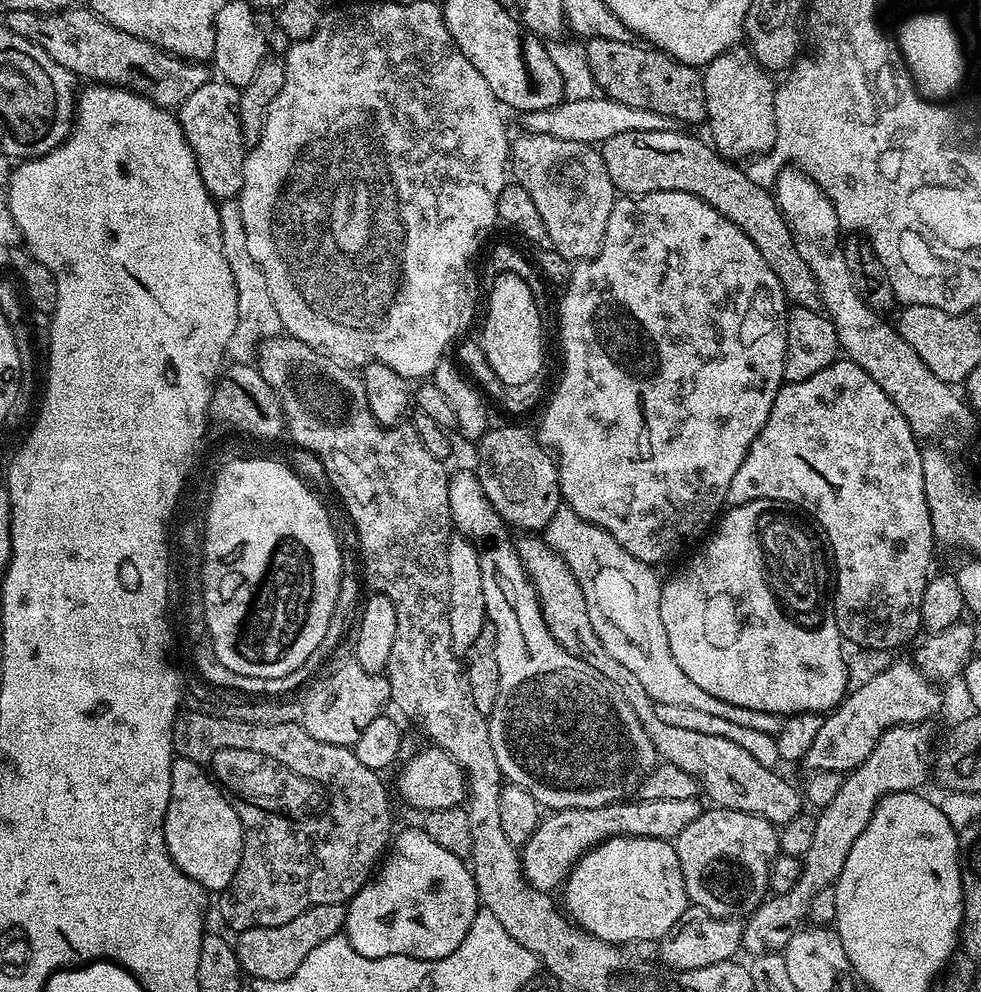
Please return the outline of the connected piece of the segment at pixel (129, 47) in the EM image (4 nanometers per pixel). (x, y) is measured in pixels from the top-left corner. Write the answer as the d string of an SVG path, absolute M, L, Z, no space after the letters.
M69 6L61 12L8 10L3 15L3 24L10 30L14 30L14 34L26 38L31 44L38 46L46 54L50 54L50 58L54 58L58 66L66 66L66 70L70 70L73 76L77 78L85 76L85 81L97 84L126 87L144 96L150 102L154 102L160 108L179 109L180 104L186 102L186 98L190 98L194 90L198 90L198 86L206 86L206 82L210 79L210 68L207 63L183 60L181 56L173 56L171 52L165 52L156 44L146 42L134 34L126 34L126 30L118 30L118 26L110 26L110 22L106 22L86 6L80 6L80 8Z

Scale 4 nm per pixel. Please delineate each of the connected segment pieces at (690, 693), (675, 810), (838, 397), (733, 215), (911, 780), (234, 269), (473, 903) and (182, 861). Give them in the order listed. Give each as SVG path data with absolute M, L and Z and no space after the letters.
M561 506L550 518L542 533L544 540L570 566L578 586L582 586L582 598L586 598L586 610L590 610L590 626L594 626L594 634L598 634L598 642L606 646L606 651L622 666L632 671L638 682L650 698L657 704L670 706L691 706L694 710L703 710L715 714L718 718L726 718L726 722L734 722L738 726L746 726L746 730L758 730L762 734L777 736L782 730L785 717L776 712L766 710L750 710L746 706L734 706L730 702L722 702L722 698L714 698L714 694L706 694L702 686L690 682L686 674L682 674L682 666L674 662L674 654L670 654L670 642L666 638L666 626L662 626L662 610L660 609L661 577L656 577L653 565L638 562L634 554L626 554L622 546L606 530L578 518L574 510Z
M658 798L657 800L626 799L618 804L602 806L601 808L567 808L561 812L553 811L541 819L538 830L522 845L520 852L520 867L524 869L524 879L527 880L531 888L536 888L539 892L549 894L555 893L568 879L572 867L577 864L594 846L598 846L603 840L609 840L615 836L649 836L659 840L675 841L677 834L694 818L698 818L702 811L702 805L699 799L690 798Z
M840 358L836 363L826 366L826 370L818 370L814 378L806 378L802 382L788 382L781 386L774 398L774 406L770 406L768 421L762 426L758 438L754 438L742 466L734 470L734 478L730 481L727 499L729 505L745 504L751 500L785 500L787 504L799 506L805 513L808 511L816 515L813 516L815 523L823 526L832 547L832 562L836 565L836 579L832 593L834 618L841 637L847 643L849 640L850 643L856 644L857 649L880 651L884 645L900 643L907 638L917 639L921 631L922 594L933 571L931 570L932 548L934 549L930 510L926 506L926 490L922 478L922 444L910 430L910 422L906 422L902 410L894 406L886 390L882 390L882 386L878 386L878 382L874 382L874 378L870 378L870 374L862 370L862 366L858 366L853 360Z
M642 130L641 132L620 133L603 142L599 154L604 159L606 170L617 193L628 198L645 196L651 192L685 192L694 194L706 202L718 214L725 216L766 258L770 270L778 274L778 282L784 288L784 295L793 305L821 311L820 284L816 275L802 262L798 246L792 237L790 226L784 221L775 195L767 192L764 184L754 182L747 171L729 162L712 147L711 143L687 136L684 130L671 132Z
M900 724L897 728L886 730L859 767L843 777L834 799L819 809L814 839L802 854L804 865L798 882L794 882L794 890L786 890L786 894L769 895L743 925L742 948L745 953L783 950L790 938L794 938L794 934L809 919L808 911L814 894L835 885L842 874L842 866L846 866L846 854L850 854L850 846L854 846L854 842L858 842L858 834L866 830L880 799L892 792L923 789L923 784L930 780L930 769L934 764L934 744L928 741L926 729L924 726Z
M239 199L219 201L218 207L220 210L218 222L222 230L222 254L226 254L226 266L230 266L230 274L234 274L234 286L238 294L236 332L228 343L227 355L233 361L248 362L257 355L258 345L261 341L281 335L282 329L278 310L274 310L274 301L270 299L266 278L262 274L258 262L254 262L250 249L246 246L246 225L242 223Z
M423 827L408 828L391 841L390 851L383 857L378 871L363 884L346 905L343 935L348 937L350 946L366 958L390 958L409 956L419 960L446 958L462 946L470 922L474 922L481 907L480 896L476 893L476 883L471 867L463 859L456 857L443 846L438 846Z
M173 759L170 770L170 802L164 815L164 841L170 858L194 882L198 882L205 893L219 894L240 870L240 859L244 849L244 827L234 810L231 799L222 791L219 784L189 760Z

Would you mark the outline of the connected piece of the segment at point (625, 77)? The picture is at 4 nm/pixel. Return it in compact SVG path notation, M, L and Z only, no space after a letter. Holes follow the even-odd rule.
M591 37L584 44L597 89L605 97L643 110L672 115L685 125L707 121L706 90L699 67L683 64L667 52L636 42L610 42L610 38ZM644 47L644 48L639 48Z

